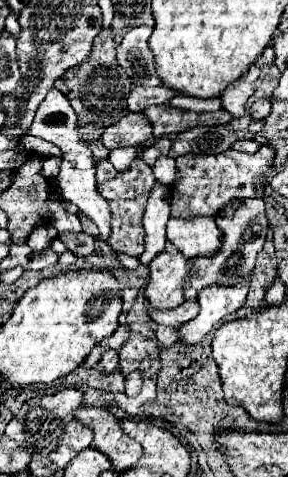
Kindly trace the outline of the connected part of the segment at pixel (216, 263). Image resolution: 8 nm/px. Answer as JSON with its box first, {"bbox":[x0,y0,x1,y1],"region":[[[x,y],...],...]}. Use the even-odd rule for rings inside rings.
{"bbox":[183,186,269,300],"region":[[[261,186],[257,188],[255,198],[233,200],[233,202],[225,204],[225,208],[215,216],[215,224],[221,230],[221,240],[223,240],[221,248],[211,258],[197,256],[197,258],[189,260],[191,268],[195,268],[195,270],[189,276],[189,280],[185,280],[185,286],[183,286],[185,300],[197,300],[199,290],[207,288],[209,284],[233,284],[233,280],[239,280],[241,276],[251,274],[251,270],[255,266],[255,258],[261,252],[267,230],[269,230],[265,204],[263,204],[263,188]]]}

